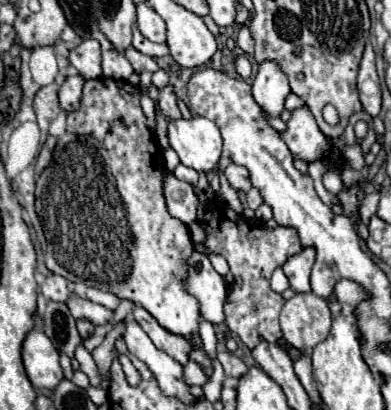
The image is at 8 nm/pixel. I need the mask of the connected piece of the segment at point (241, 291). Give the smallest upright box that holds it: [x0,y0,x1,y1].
[198,203,302,361]

